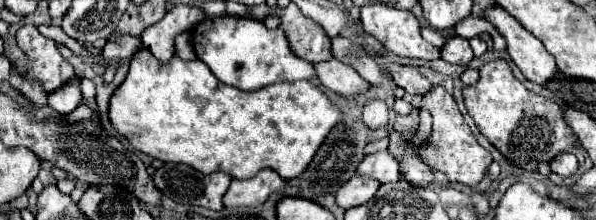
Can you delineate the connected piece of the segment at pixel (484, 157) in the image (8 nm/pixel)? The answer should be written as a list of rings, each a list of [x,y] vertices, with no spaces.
[[[433,85],[425,95],[423,95],[423,103],[421,107],[429,109],[433,115],[433,131],[429,135],[429,145],[421,151],[421,159],[425,163],[429,163],[433,169],[445,173],[449,177],[449,181],[459,181],[465,185],[477,185],[483,175],[485,169],[489,167],[491,153],[485,151],[475,135],[471,133],[469,125],[465,123],[455,99],[451,97],[451,93],[447,93],[441,85]]]

